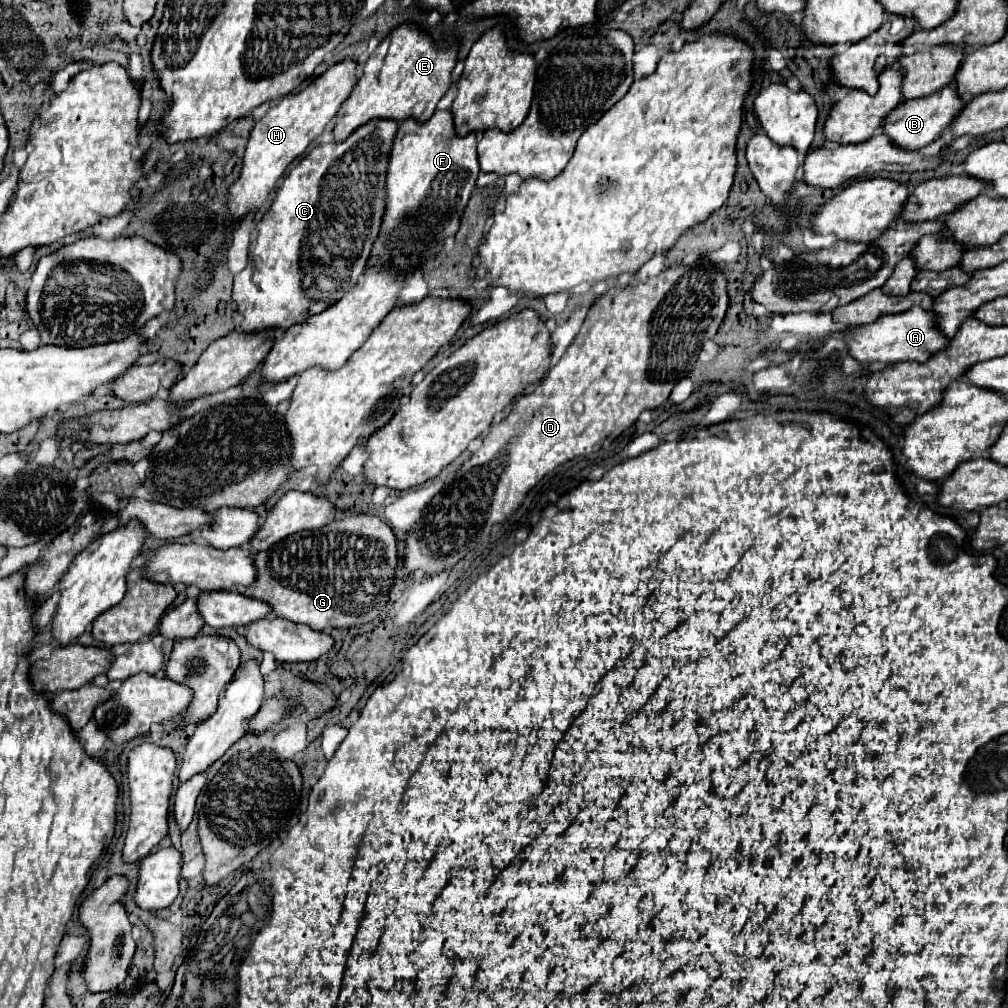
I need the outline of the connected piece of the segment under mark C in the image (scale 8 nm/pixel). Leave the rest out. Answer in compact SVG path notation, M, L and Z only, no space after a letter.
M368 122L368 126L364 126L364 130L356 130L356 134L350 134L340 144L330 142L320 148L312 148L306 154L306 158L302 158L302 162L296 164L290 170L290 174L282 180L280 190L276 190L276 202L272 202L272 206L268 208L268 214L264 214L264 218L258 222L258 228L254 228L254 232L250 234L250 246L248 246L250 262L248 262L248 266L234 276L232 300L236 304L236 312L242 316L242 322L238 328L240 332L252 334L252 332L272 330L272 328L286 330L294 324L302 324L312 314L320 314L328 306L336 304L348 290L352 290L358 284L358 278L364 272L364 266L368 260L368 250L370 250L372 242L376 240L376 234L380 232L380 216L384 214L384 172L388 168L388 148L392 148L392 138L394 138L396 130L398 130L396 122Z

